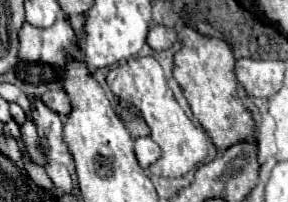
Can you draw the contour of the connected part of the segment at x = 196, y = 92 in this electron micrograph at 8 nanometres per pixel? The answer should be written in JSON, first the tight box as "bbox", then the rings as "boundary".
{"bbox":[173,27,257,149],"boundary":[[[187,27],[183,47],[173,57],[173,77],[181,85],[193,115],[199,119],[201,127],[207,131],[217,149],[227,149],[239,141],[257,139],[257,127],[243,103],[239,101],[233,65],[235,57],[227,41],[217,37],[205,37],[191,27]]]}

